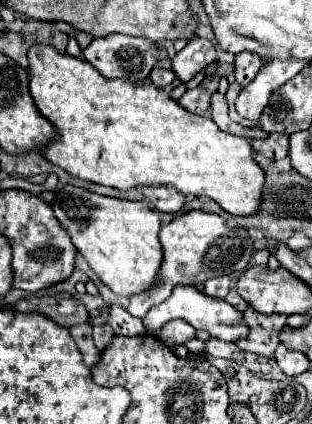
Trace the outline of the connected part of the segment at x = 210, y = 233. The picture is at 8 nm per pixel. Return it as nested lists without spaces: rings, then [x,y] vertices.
[[[187,211],[175,217],[171,223],[161,227],[159,237],[163,245],[163,265],[159,271],[159,283],[147,293],[131,297],[127,311],[133,317],[145,317],[147,311],[153,305],[163,303],[177,285],[201,285],[207,279],[243,271],[255,251],[255,243],[249,237],[249,229],[231,227],[221,215],[205,211]]]

